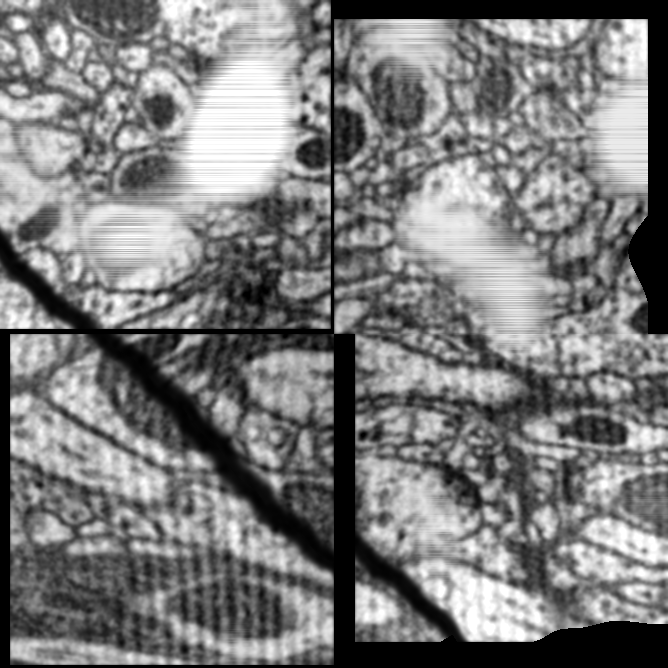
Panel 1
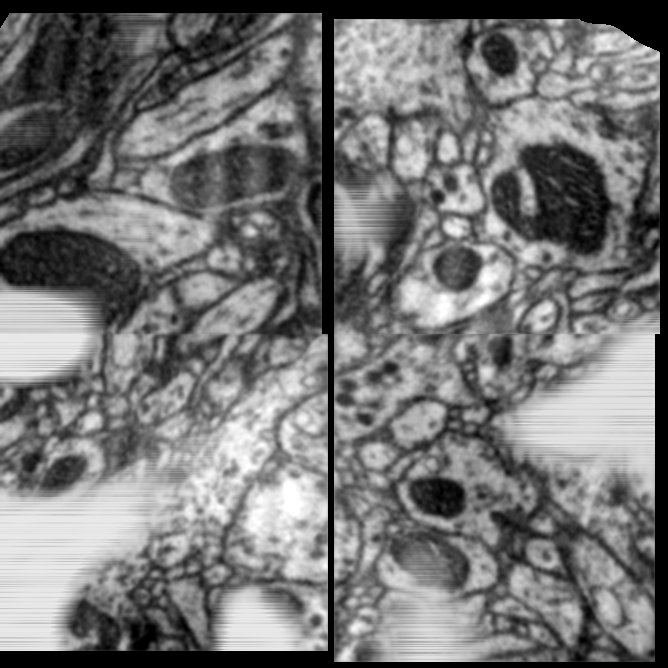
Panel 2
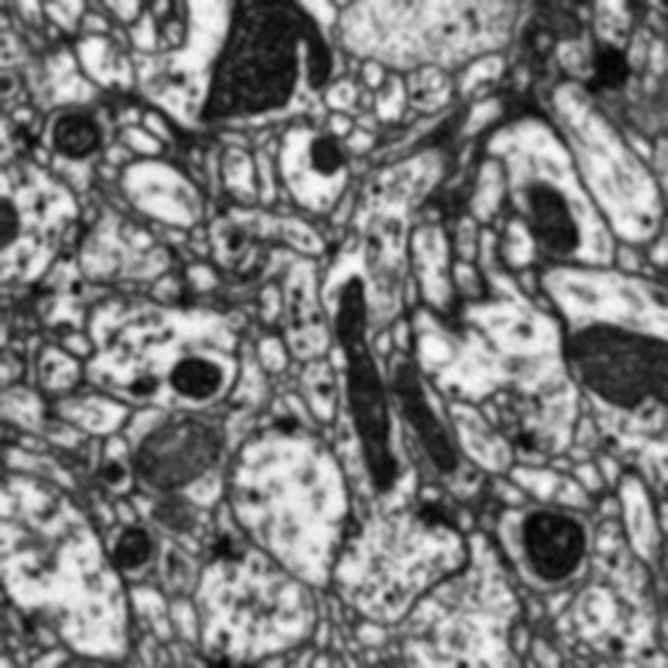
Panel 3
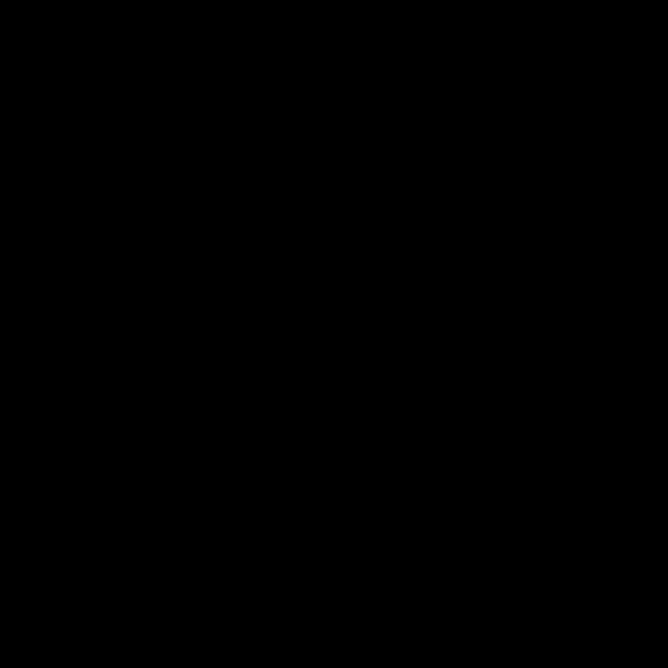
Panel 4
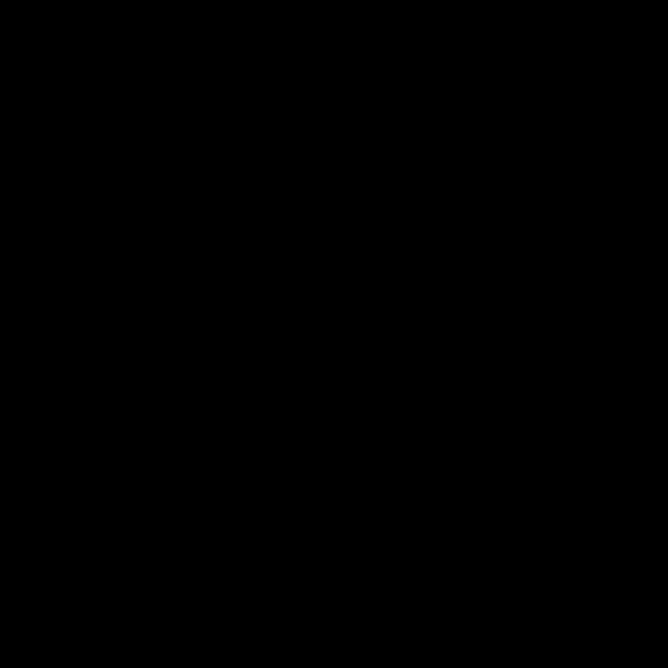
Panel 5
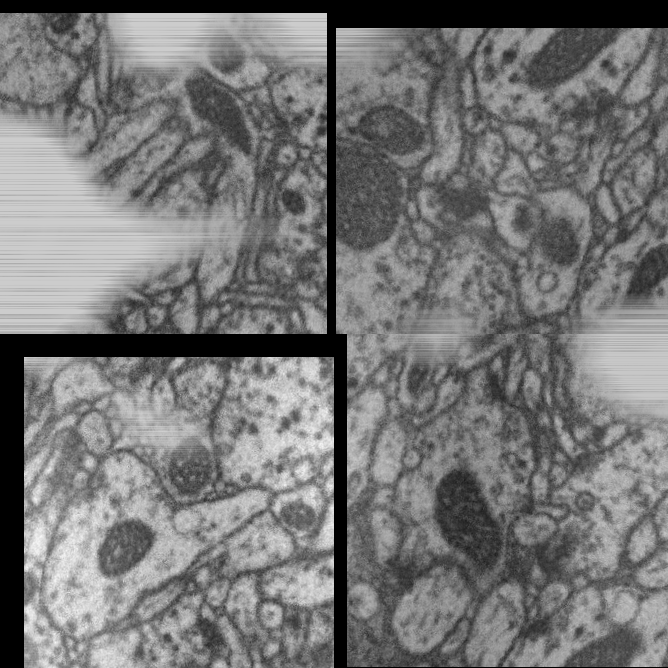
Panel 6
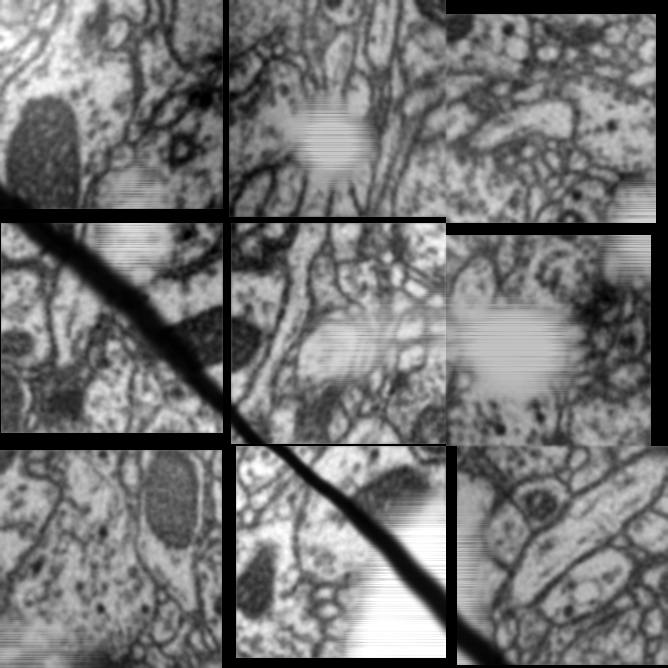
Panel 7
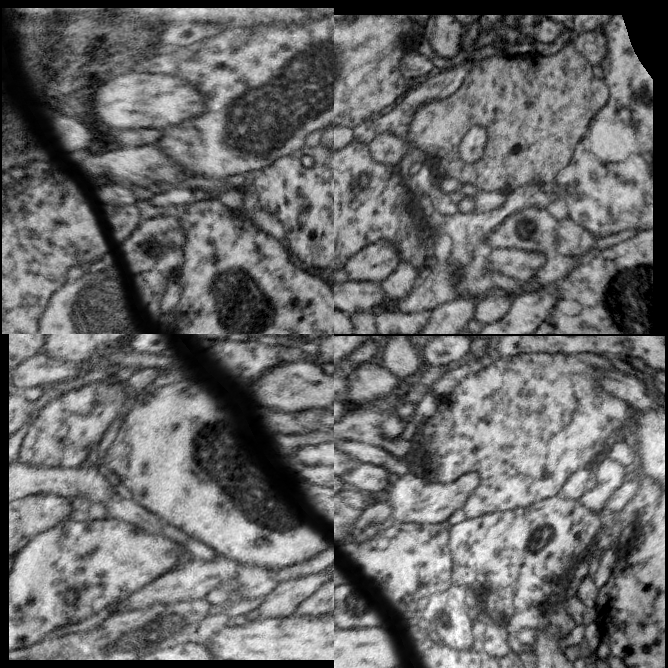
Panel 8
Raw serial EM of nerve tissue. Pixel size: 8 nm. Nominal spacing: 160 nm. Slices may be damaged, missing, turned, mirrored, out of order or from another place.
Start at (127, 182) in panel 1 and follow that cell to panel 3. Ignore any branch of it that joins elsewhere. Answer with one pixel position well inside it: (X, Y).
(307, 335)

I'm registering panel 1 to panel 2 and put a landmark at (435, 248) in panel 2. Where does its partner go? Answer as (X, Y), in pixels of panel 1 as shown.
(99, 271)

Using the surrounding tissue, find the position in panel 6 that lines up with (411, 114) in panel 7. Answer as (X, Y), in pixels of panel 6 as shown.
(140, 141)

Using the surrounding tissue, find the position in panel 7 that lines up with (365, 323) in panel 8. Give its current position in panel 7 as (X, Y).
(305, 230)

